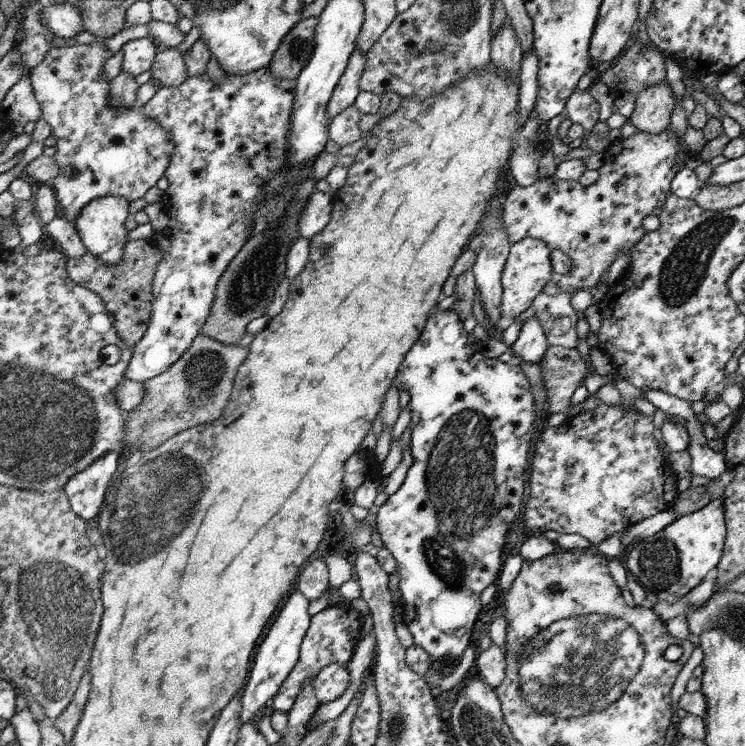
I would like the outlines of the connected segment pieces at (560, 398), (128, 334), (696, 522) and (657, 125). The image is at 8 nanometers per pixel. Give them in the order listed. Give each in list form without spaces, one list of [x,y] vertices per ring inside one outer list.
[[[550,345],[539,362],[547,390],[546,411],[569,414],[568,418],[582,412],[570,400],[574,391],[583,384],[586,374],[593,374],[576,348],[568,349]]]
[[[138,239],[128,241],[123,259],[116,266],[104,264],[99,257],[90,252],[86,252],[80,258],[67,260],[68,276],[76,281],[76,284],[83,285],[84,288],[91,289],[103,297],[108,312],[114,317],[114,325],[119,331],[119,336],[123,337],[128,348],[132,349],[140,342],[150,324],[154,300],[152,284],[163,254],[164,251],[153,239]]]
[[[714,499],[699,511],[677,518],[654,536],[634,543],[624,567],[629,576],[648,589],[648,593],[655,594],[658,600],[675,603],[717,567],[722,558],[725,536],[724,500]]]
[[[665,80],[656,86],[646,88],[637,96],[634,112],[629,118],[631,124],[639,131],[650,135],[668,130],[676,103],[671,85]]]

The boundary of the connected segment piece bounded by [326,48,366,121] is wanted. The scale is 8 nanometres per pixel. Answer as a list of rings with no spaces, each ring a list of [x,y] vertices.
[[[354,48],[350,60],[346,66],[344,74],[340,77],[332,98],[326,106],[326,114],[330,116],[330,121],[338,113],[342,112],[346,107],[355,104],[355,100],[360,92],[359,82],[366,64],[366,53],[360,52],[358,48]]]

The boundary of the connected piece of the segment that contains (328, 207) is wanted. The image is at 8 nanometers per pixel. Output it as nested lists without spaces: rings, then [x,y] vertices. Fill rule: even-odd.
[[[314,191],[304,206],[300,220],[298,220],[298,232],[302,238],[310,240],[318,232],[326,228],[331,219],[334,197],[330,193]]]

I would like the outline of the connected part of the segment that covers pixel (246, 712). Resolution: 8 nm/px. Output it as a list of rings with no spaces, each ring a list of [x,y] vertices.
[[[298,590],[288,595],[278,614],[278,618],[276,618],[276,622],[268,630],[264,642],[257,647],[256,655],[252,659],[254,664],[249,670],[249,676],[244,685],[244,695],[241,698],[240,721],[243,724],[252,723],[264,712],[268,702],[274,699],[284,680],[288,679],[290,672],[296,667],[303,639],[311,624],[308,604],[308,598]]]

